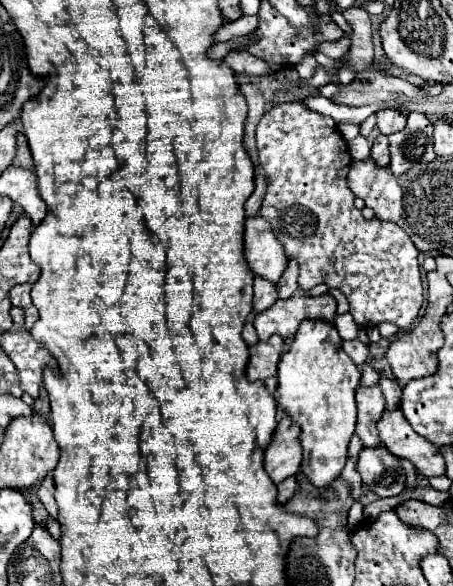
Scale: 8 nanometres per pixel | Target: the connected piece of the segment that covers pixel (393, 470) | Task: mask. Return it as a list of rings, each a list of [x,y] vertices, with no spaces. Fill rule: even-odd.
[[[363,449],[359,453],[357,471],[365,485],[379,497],[399,495],[405,487],[405,473],[397,457],[381,449]]]

